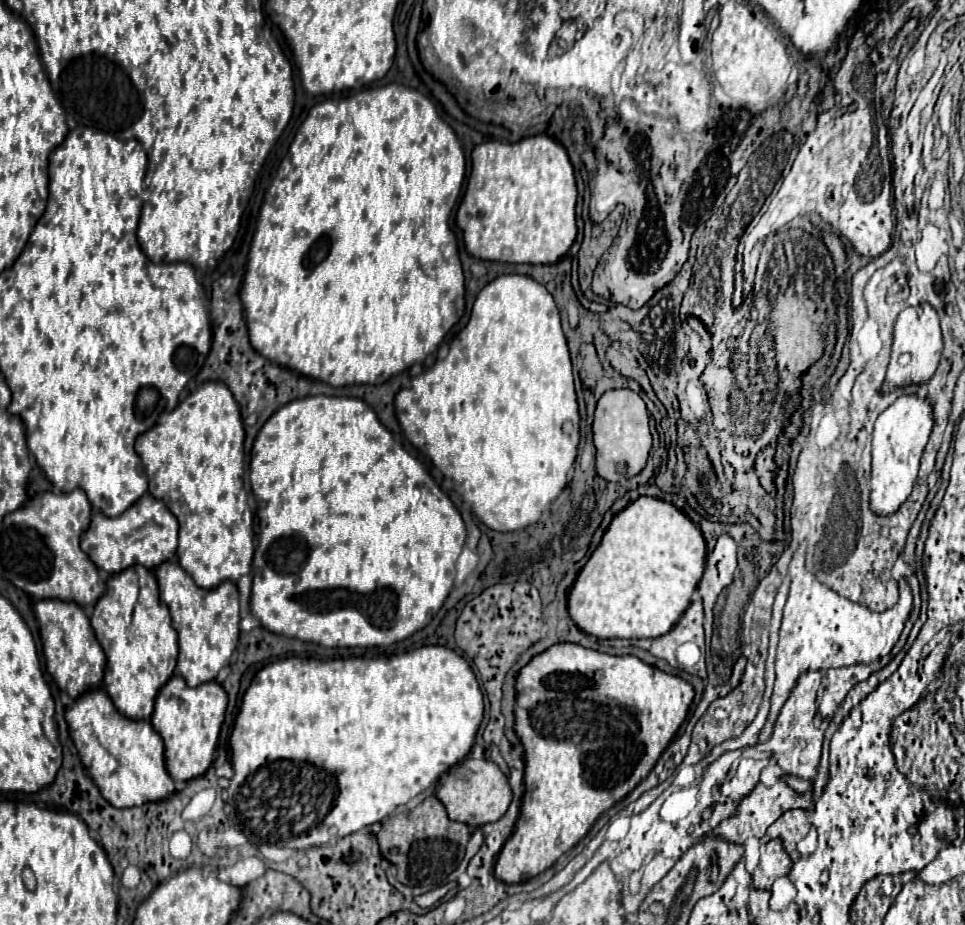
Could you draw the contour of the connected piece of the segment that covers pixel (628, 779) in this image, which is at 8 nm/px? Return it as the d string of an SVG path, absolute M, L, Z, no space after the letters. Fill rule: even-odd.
M557 643L557 645L549 647L547 651L543 651L541 655L533 657L529 661L529 665L525 665L517 677L517 705L515 705L515 731L525 747L525 797L523 797L523 807L521 807L517 827L513 831L513 839L509 839L509 843L505 843L505 851L501 851L501 855L497 857L497 867L495 867L497 879L501 879L505 883L527 881L527 879L543 873L545 869L549 869L561 855L565 855L571 847L575 847L589 833L589 829L593 827L593 823L597 821L597 817L603 811L611 809L615 803L619 803L623 797L627 797L651 773L651 769L659 761L661 753L667 749L667 745L671 743L671 739L675 737L675 733L679 731L683 721L687 719L693 699L695 699L695 691L685 679L663 673L657 667L643 663L635 655L619 657L619 655L607 655L607 653L599 653L599 651L581 647L577 643Z

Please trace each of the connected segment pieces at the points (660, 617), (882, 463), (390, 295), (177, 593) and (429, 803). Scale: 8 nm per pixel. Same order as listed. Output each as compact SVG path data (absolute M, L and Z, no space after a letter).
M639 497L615 515L599 547L581 569L569 591L569 615L579 629L599 639L647 639L665 635L689 607L691 595L705 573L705 557L705 537L683 511L663 499Z
M901 395L875 421L871 461L871 507L877 515L891 515L909 497L923 449L933 431L933 407L925 397Z
M387 85L365 89L343 99L327 99L321 105L315 105L299 127L287 157L277 169L277 177L265 193L265 203L253 235L247 273L241 287L241 301L245 305L249 341L253 339L253 349L283 367L295 369L301 375L325 381L333 387L355 383L379 385L393 375L411 369L415 363L423 365L427 355L437 351L451 327L465 315L465 277L457 255L457 237L449 227L449 217L461 193L463 179L465 155L455 131L437 115L435 105L417 89Z
M177 561L163 563L155 569L163 603L169 607L173 627L179 635L179 659L177 671L189 687L213 681L217 673L229 665L231 655L239 641L239 591L233 581L225 581L219 587L205 591L197 587L189 573L181 569Z
M437 797L425 799L411 809L399 809L381 823L377 833L381 855L397 869L397 881L407 887L439 887L459 867L469 843L471 829L465 823L451 821Z

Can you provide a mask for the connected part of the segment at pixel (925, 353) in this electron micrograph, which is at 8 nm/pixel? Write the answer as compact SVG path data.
M929 303L907 307L905 311L899 313L895 321L893 353L891 353L891 363L887 369L885 383L883 383L883 391L891 391L899 385L903 387L909 383L929 381L939 365L941 353L943 353L943 335L941 335L941 325L939 325L939 313Z

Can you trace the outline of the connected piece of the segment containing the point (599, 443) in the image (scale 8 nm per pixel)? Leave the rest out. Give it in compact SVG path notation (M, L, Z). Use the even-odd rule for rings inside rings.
M617 389L607 391L595 411L593 441L597 447L597 475L607 481L627 481L647 465L653 437L649 431L649 415L645 405L617 405Z

